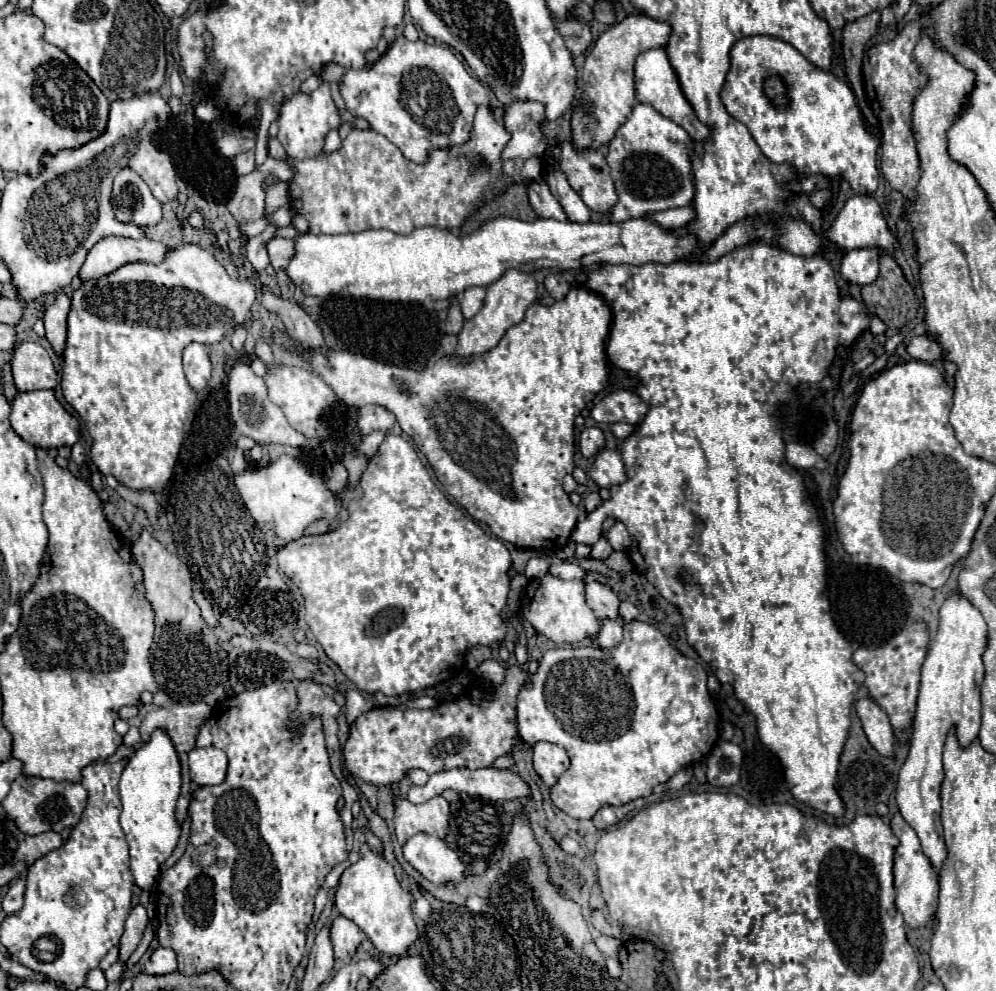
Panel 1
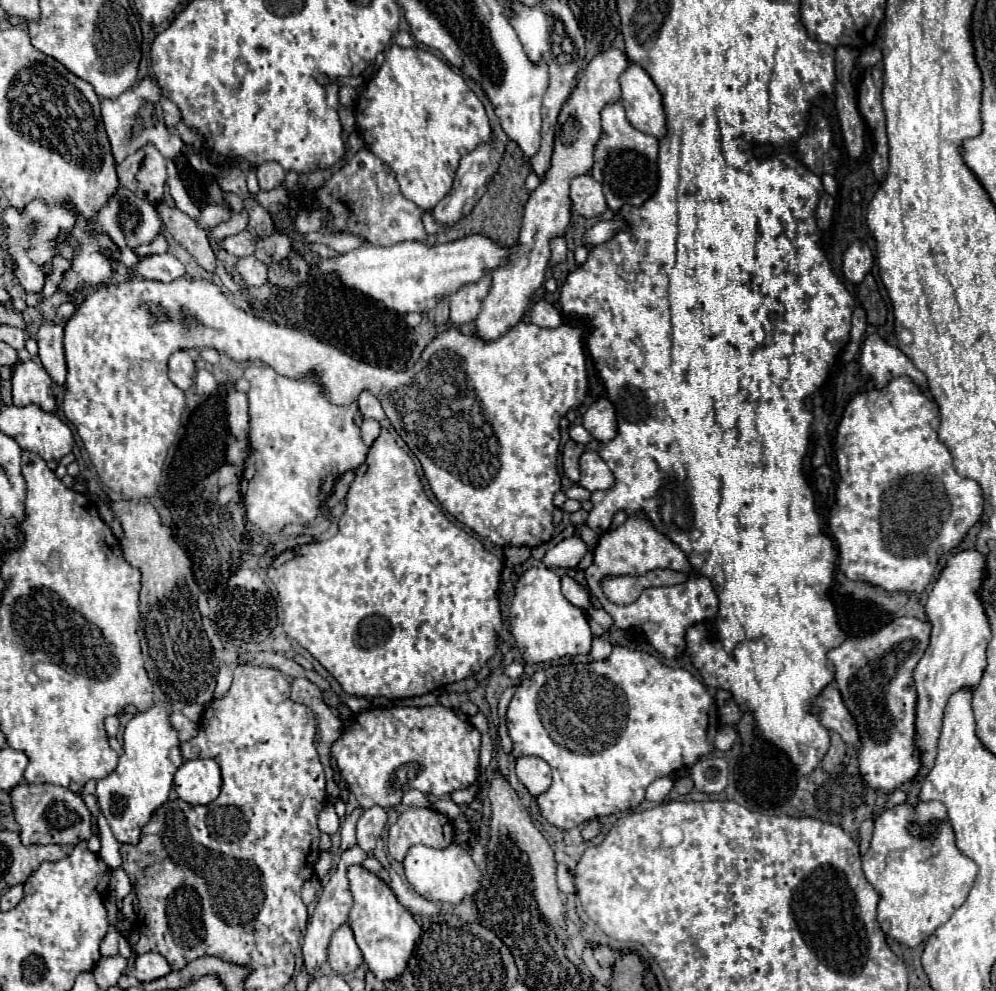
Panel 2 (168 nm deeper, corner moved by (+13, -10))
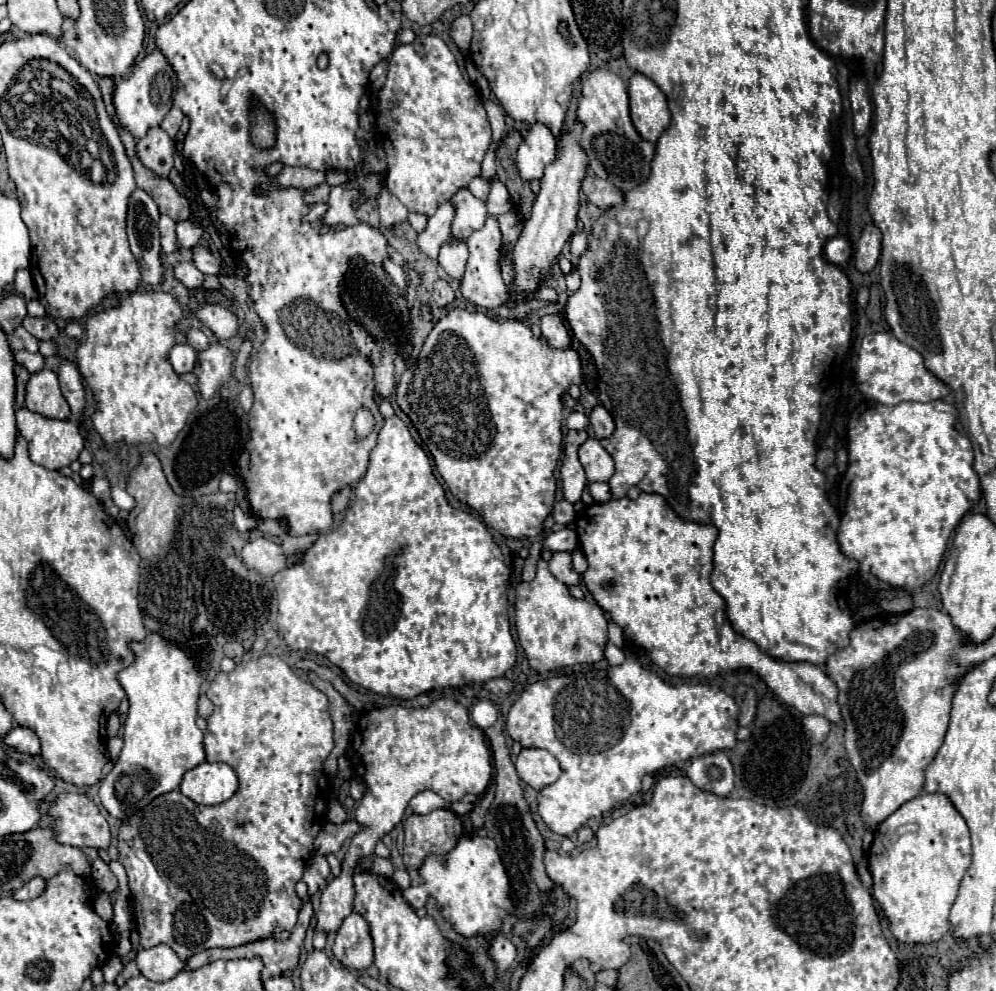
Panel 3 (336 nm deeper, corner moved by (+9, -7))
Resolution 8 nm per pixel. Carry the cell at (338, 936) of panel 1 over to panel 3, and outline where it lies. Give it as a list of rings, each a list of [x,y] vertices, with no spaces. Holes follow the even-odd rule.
[[[351,913],[343,921],[333,943],[333,955],[347,969],[363,971],[373,963],[373,943],[369,927],[359,913]]]

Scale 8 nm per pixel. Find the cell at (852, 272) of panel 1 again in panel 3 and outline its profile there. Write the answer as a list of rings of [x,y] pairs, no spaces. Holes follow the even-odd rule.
[[[875,225],[865,227],[859,243],[857,243],[857,251],[855,251],[855,267],[861,273],[869,273],[879,259],[881,253],[881,235],[879,229]]]

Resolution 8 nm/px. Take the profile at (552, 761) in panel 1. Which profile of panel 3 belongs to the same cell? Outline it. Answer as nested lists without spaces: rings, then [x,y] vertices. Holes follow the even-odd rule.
[[[523,749],[515,761],[515,769],[533,789],[543,789],[561,775],[559,761],[545,749]]]

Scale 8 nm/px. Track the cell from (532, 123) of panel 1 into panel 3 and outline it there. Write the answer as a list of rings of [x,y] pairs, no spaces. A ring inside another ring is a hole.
[[[451,201],[443,203],[435,215],[429,217],[427,229],[417,237],[417,245],[419,249],[429,255],[429,257],[437,257],[441,245],[447,241],[447,237],[451,235],[451,223],[455,217],[455,205]]]

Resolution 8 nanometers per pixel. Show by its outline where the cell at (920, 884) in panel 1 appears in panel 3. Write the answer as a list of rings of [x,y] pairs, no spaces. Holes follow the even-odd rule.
[[[919,793],[891,813],[877,829],[869,851],[873,897],[889,919],[891,933],[903,943],[933,943],[949,933],[949,909],[955,903],[963,875],[971,867],[971,839],[965,819],[945,795]]]

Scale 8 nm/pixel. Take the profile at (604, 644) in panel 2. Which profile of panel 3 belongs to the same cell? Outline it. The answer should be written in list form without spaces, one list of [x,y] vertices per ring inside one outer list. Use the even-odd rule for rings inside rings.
[[[609,643],[605,647],[605,659],[607,659],[609,665],[621,665],[625,661],[625,653],[619,647],[615,647],[615,645]]]

